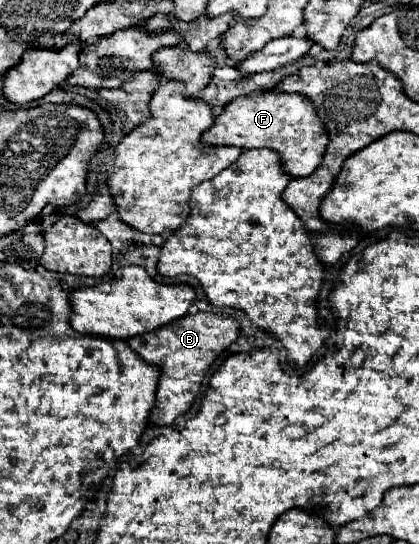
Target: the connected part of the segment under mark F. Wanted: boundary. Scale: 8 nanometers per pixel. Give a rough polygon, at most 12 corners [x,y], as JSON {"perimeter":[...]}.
{"perimeter":[[277,89],[225,105],[205,145],[281,151],[311,175],[329,133],[311,99]]}

